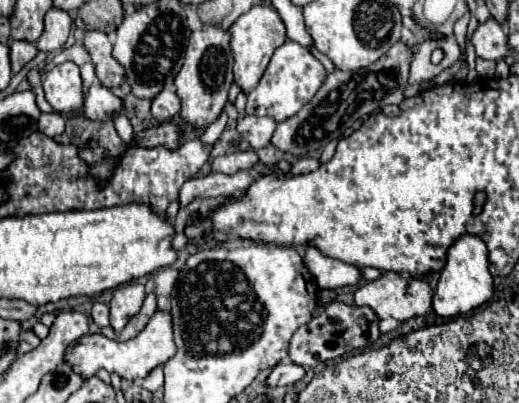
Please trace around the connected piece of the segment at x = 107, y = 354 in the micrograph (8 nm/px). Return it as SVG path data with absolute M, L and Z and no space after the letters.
M157 311L147 327L129 341L107 339L105 335L83 335L73 347L67 349L65 361L79 373L83 379L93 377L99 369L107 369L109 373L117 373L121 379L143 379L149 371L157 365L163 365L167 359L175 355L173 343L173 329L171 329L171 315L167 311Z

